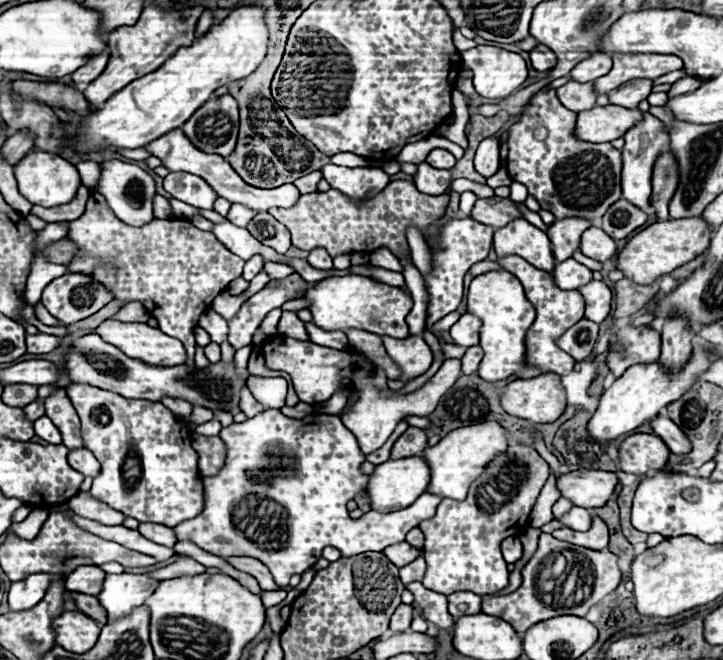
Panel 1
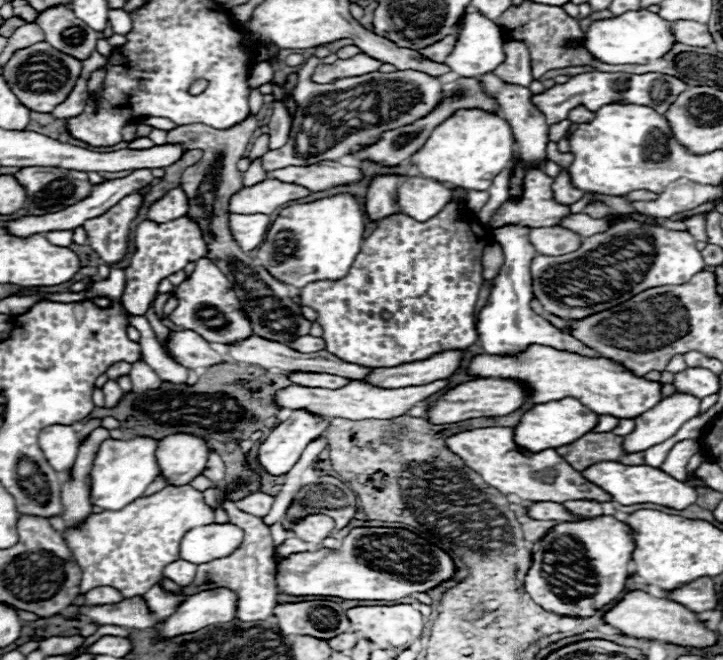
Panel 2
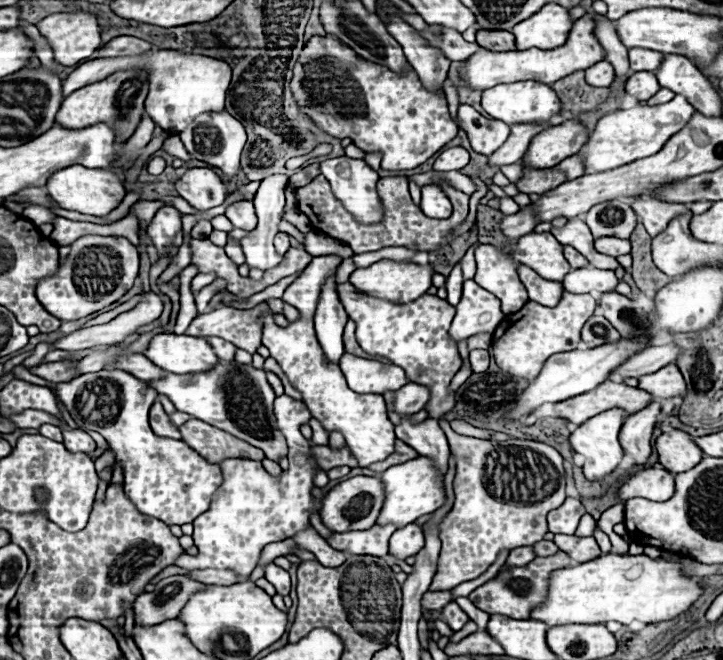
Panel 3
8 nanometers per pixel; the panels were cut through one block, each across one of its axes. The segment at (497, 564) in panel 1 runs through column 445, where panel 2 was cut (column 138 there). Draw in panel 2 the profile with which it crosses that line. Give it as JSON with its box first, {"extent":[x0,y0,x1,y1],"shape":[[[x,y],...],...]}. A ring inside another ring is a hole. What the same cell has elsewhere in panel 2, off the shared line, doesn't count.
{"extent":[64,486,214,598],"shape":[[[166,486],[164,490],[148,498],[138,498],[136,502],[128,504],[122,510],[104,510],[102,514],[92,514],[82,530],[68,528],[64,532],[64,540],[68,542],[72,556],[82,570],[80,594],[86,594],[88,590],[98,586],[112,586],[120,590],[124,598],[146,594],[156,582],[160,582],[164,566],[180,558],[178,548],[182,536],[194,526],[204,526],[212,520],[214,520],[214,510],[204,502],[202,492],[192,486]]]}

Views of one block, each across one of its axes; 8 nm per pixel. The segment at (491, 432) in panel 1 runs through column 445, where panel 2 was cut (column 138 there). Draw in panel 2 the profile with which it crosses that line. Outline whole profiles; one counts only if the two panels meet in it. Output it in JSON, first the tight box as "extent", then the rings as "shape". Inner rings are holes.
{"extent":[90,436,160,510],"shape":[[[144,436],[132,440],[104,440],[90,472],[90,502],[94,506],[100,506],[102,510],[122,510],[124,506],[140,498],[148,484],[160,474],[156,466],[156,446],[158,440]]]}

